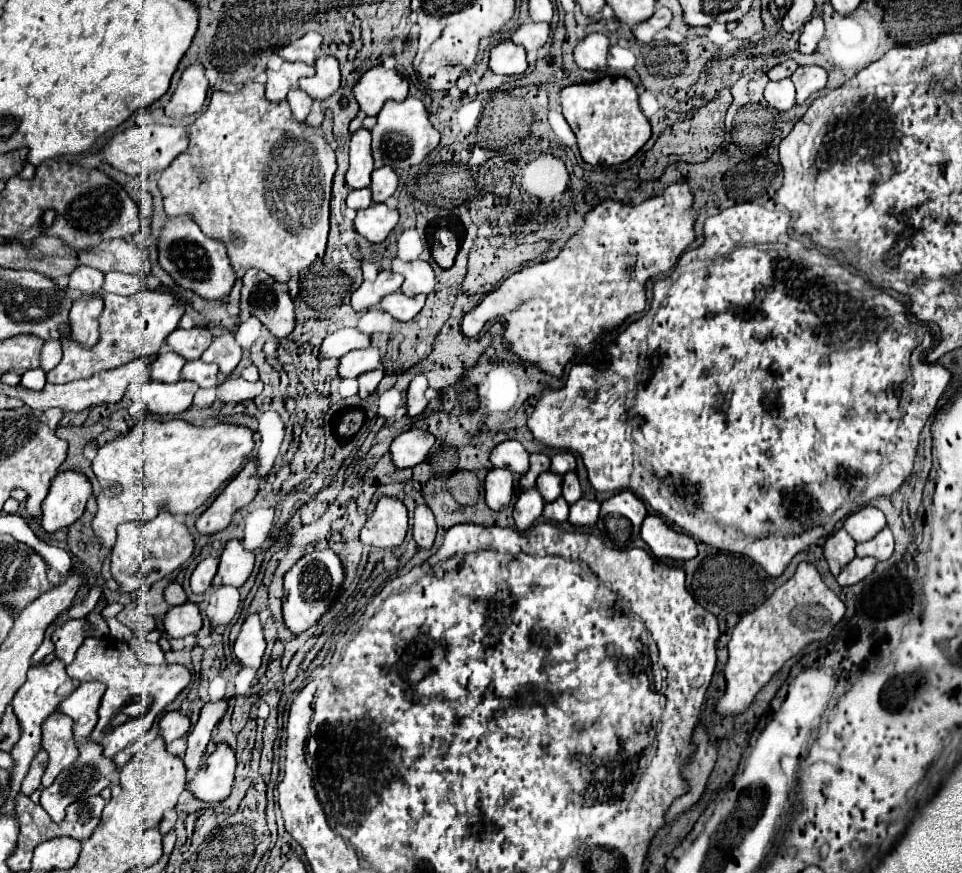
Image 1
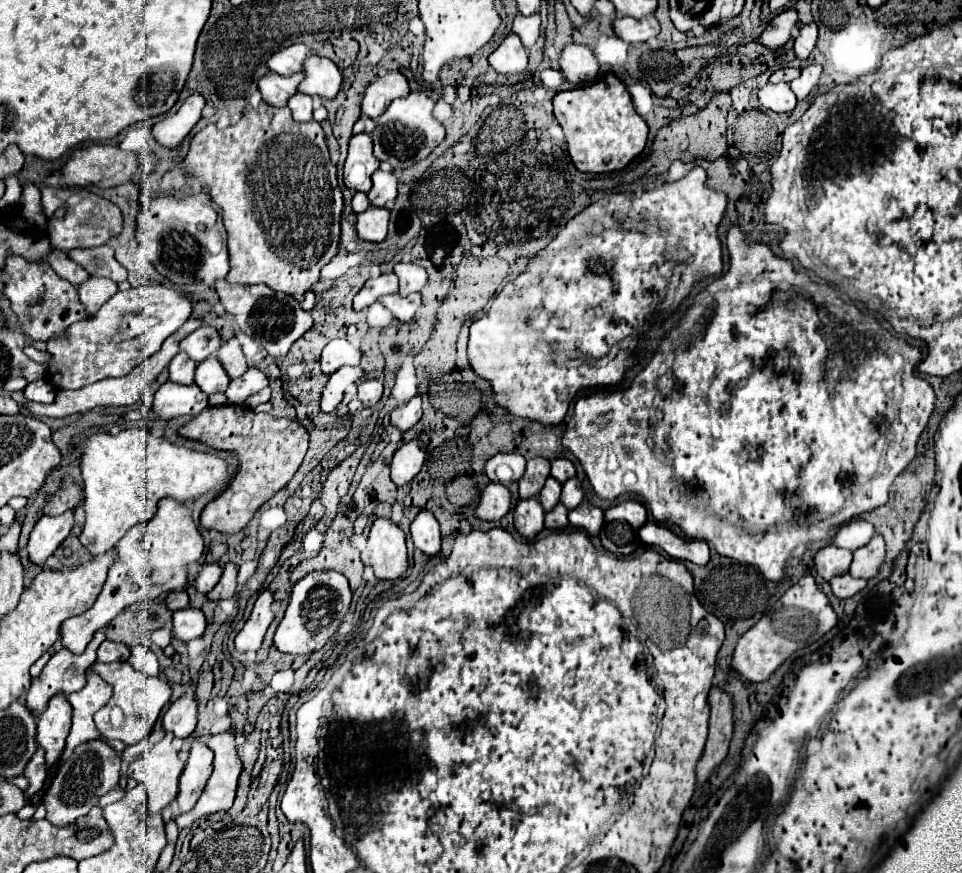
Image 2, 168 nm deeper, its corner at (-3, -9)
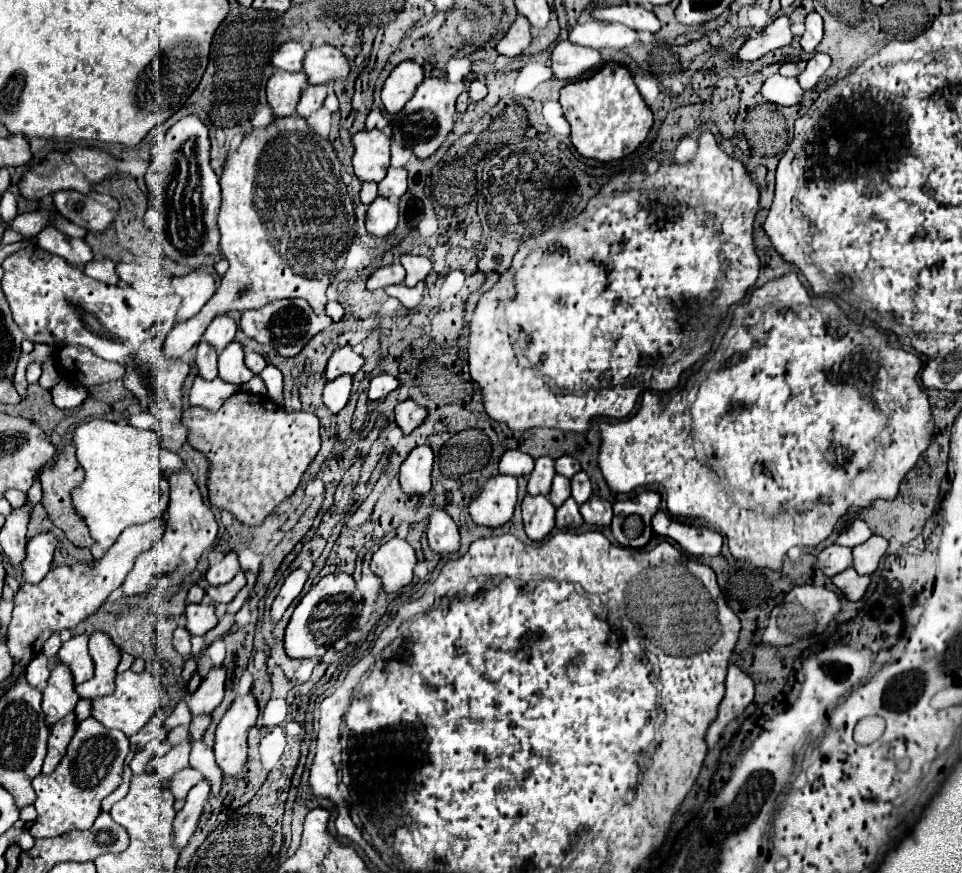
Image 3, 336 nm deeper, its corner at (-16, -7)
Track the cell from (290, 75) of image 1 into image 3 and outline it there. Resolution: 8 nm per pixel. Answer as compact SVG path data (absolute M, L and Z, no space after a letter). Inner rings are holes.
M276 70L266 84L268 104L274 110L274 116L290 116L296 112L302 90L308 86L308 76L302 72Z

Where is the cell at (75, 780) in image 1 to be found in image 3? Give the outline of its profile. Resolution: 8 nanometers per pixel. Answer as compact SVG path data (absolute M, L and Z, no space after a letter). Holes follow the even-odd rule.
M96 718L84 720L76 728L60 766L50 776L39 774L32 780L32 787L38 796L34 802L38 818L30 826L32 836L52 838L70 830L88 830L100 814L100 802L120 786L128 752L130 742L120 730L108 730Z

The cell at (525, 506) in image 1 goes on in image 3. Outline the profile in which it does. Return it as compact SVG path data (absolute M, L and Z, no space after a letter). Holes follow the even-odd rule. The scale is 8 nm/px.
M526 496L522 500L522 518L524 518L524 528L530 540L544 540L550 530L554 528L554 518L556 518L556 508L548 500L548 496Z

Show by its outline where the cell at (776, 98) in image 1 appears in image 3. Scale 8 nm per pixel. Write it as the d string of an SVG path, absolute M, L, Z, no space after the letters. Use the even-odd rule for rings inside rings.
M780 74L770 76L762 86L764 100L778 106L796 106L802 100L804 90L800 88L796 78L784 78Z

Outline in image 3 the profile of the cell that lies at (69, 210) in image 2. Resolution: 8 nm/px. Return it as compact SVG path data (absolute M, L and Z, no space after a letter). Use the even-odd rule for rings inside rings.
M62 190L56 192L52 198L56 210L62 216L86 228L88 232L104 232L114 222L120 210L120 202L110 194L80 194L72 190Z

